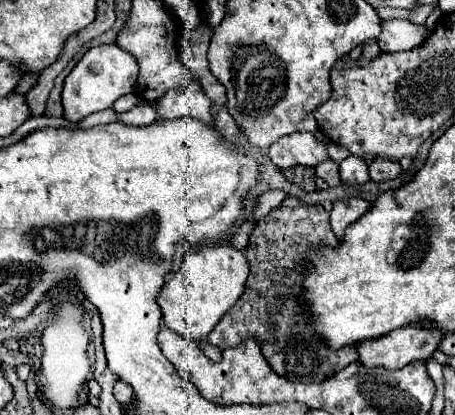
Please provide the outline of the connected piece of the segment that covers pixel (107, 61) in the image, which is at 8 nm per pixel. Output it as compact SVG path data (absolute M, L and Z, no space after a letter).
M101 44L89 48L79 60L79 64L65 78L65 88L63 88L65 118L71 122L79 122L93 112L111 108L117 98L131 94L135 90L137 76L139 76L139 66L137 58L131 52L119 48L117 44Z

